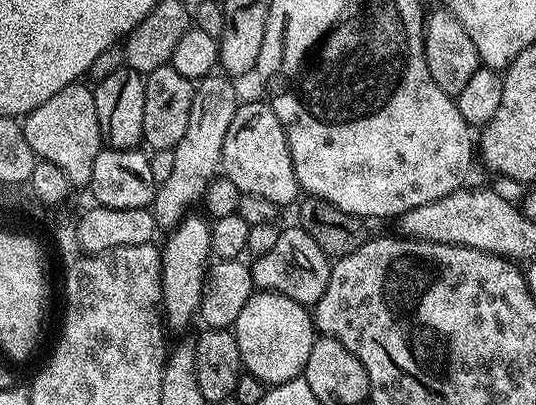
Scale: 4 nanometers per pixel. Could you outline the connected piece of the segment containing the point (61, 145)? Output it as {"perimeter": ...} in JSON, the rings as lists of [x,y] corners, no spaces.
{"perimeter":[[[75,83],[56,91],[48,103],[40,103],[31,113],[27,113],[21,122],[24,139],[32,147],[35,158],[56,163],[70,179],[71,186],[89,186],[92,175],[92,163],[96,155],[104,148],[100,123],[96,119],[96,99],[94,90],[86,83]]]}

